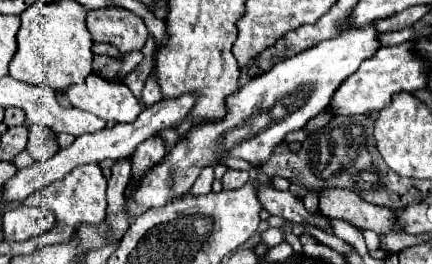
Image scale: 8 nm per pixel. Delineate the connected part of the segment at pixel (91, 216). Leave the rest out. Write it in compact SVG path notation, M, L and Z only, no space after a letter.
M98 164L76 166L62 180L56 180L50 186L42 188L42 192L44 192L44 208L48 208L54 214L56 222L78 228L82 224L100 224L104 220L104 214L106 214L106 178L104 178Z

